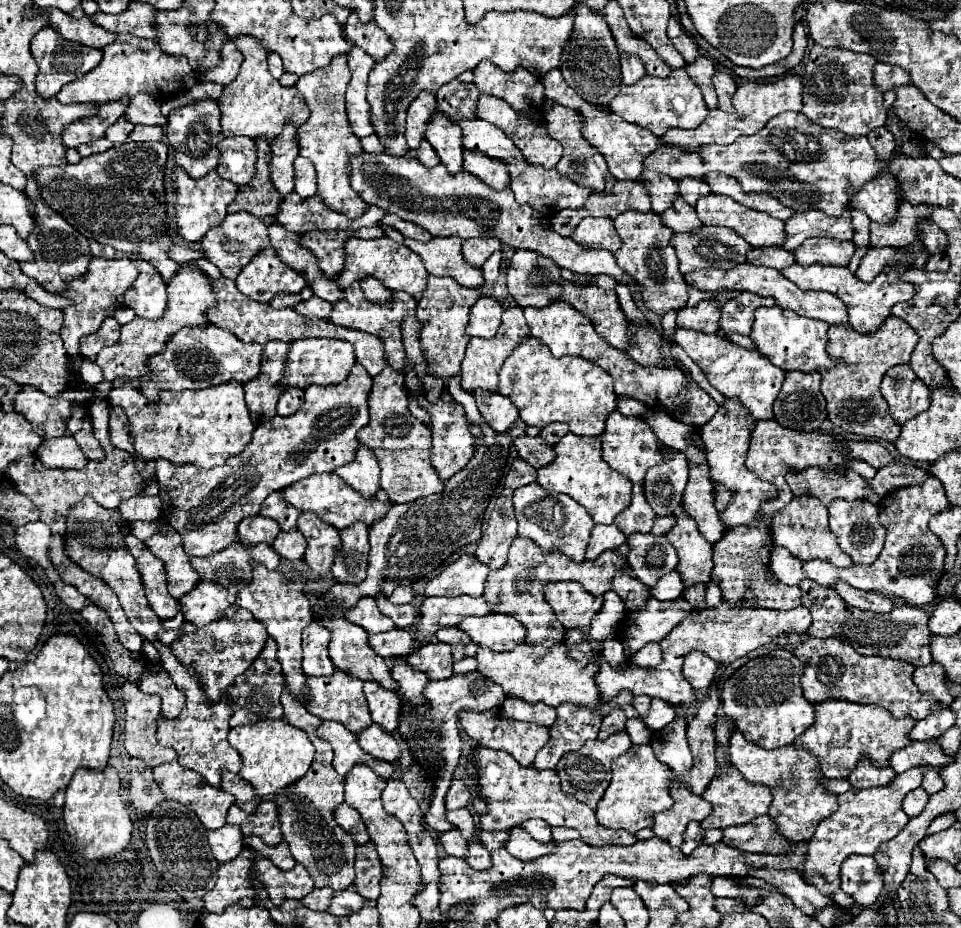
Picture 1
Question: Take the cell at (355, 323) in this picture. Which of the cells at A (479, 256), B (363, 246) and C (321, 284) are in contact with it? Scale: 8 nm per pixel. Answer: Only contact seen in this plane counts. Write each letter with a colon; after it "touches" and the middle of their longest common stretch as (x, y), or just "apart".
A: apart
B: touches (404, 291)
C: touches (340, 297)

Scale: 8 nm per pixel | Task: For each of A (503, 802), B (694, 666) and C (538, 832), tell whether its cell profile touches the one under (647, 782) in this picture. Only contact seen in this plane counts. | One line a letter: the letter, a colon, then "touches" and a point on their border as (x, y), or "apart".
A: touches (611, 828)
B: apart
C: apart

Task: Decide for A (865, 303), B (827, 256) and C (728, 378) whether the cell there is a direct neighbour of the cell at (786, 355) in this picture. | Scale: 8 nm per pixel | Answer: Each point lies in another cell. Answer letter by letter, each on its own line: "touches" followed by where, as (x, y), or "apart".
A: apart
B: apart
C: touches (770, 361)

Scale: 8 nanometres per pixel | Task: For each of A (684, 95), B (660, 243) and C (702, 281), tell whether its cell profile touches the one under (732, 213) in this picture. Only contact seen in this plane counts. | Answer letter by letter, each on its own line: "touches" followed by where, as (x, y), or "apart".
A: apart
B: apart
C: apart

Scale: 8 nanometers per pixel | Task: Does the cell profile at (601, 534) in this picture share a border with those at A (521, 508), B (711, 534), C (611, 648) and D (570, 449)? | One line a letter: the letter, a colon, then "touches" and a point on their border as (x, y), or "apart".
A: touches (588, 541)
B: apart
C: apart
D: touches (604, 524)

